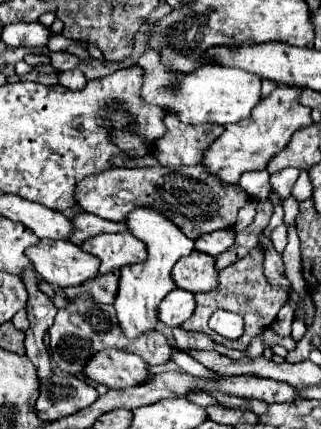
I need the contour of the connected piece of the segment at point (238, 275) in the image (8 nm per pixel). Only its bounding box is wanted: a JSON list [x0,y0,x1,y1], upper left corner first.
[180,247,288,349]

